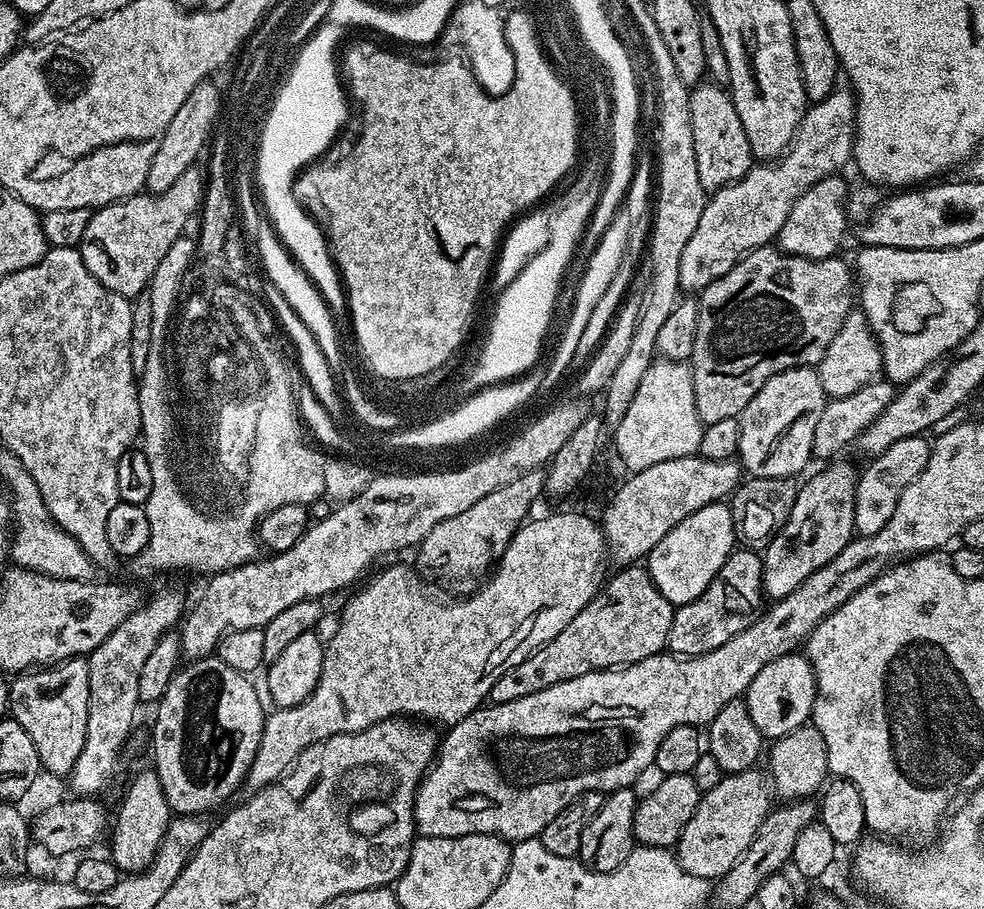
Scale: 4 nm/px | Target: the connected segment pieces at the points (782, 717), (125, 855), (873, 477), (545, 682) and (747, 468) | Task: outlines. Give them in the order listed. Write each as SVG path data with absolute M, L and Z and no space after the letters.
M793 654L774 658L758 670L754 682L744 691L742 697L746 710L750 710L750 718L754 726L769 741L781 740L786 734L798 730L809 723L812 718L812 707L816 697L816 675L807 655Z
M151 766L140 768L132 776L132 781L124 788L124 797L120 800L120 809L116 812L116 821L111 821L112 853L110 859L121 873L140 872L152 865L158 846L172 823L174 813L162 794L162 782L158 782L156 769Z
M924 436L902 438L902 442L894 442L886 454L871 457L868 464L859 473L856 488L856 505L854 506L854 528L859 535L873 536L890 522L890 514L894 514L894 506L898 506L898 498L902 498L902 490L926 470L926 462L932 453L931 443Z
M624 566L619 571L617 576L607 577L596 597L576 615L574 622L570 622L566 630L562 630L562 634L558 634L558 638L550 638L550 642L534 650L525 660L518 662L518 666L510 666L510 670L506 670L506 674L502 674L498 682L494 682L490 693L491 703L514 702L514 698L526 698L526 694L546 690L546 686L554 686L563 680L600 672L603 668L619 668L626 664L642 662L642 658L659 656L667 649L674 605L662 596L658 586L643 567Z
M815 367L791 368L774 374L750 398L740 413L739 463L749 477L789 478L799 477L799 472L813 459L814 425L826 403L820 373Z

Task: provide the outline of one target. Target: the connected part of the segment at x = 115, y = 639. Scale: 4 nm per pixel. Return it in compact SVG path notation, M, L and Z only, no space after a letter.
M164 588L152 597L145 599L138 610L130 614L87 657L88 661L88 717L86 718L86 746L78 754L66 783L80 798L92 798L108 784L112 771L116 768L116 759L124 748L124 742L132 730L132 719L138 709L138 674L150 658L150 650L158 646L158 638L163 632L173 631L181 623L185 611L184 600L172 588Z

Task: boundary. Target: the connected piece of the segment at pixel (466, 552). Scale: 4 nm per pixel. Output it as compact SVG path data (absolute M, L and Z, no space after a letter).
M544 468L530 470L510 482L510 486L502 486L502 490L486 494L486 498L474 502L470 510L462 510L462 514L454 514L454 518L438 522L438 526L434 526L434 530L430 530L430 534L426 534L426 538L418 545L417 552L420 553L415 563L425 564L428 568L441 568L444 572L473 568L476 572L487 573L499 561L500 555L514 538L516 529L529 519L528 511L532 503L544 492L544 474Z

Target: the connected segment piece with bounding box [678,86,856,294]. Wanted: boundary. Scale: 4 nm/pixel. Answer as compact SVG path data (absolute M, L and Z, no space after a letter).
M837 86L828 97L815 101L805 111L800 130L783 156L775 162L757 163L738 182L711 193L702 218L698 218L698 227L682 249L678 265L681 289L699 294L710 282L729 272L746 253L771 245L779 237L782 222L786 222L794 202L822 178L837 175L840 167L852 160L855 137L855 95L851 87Z

